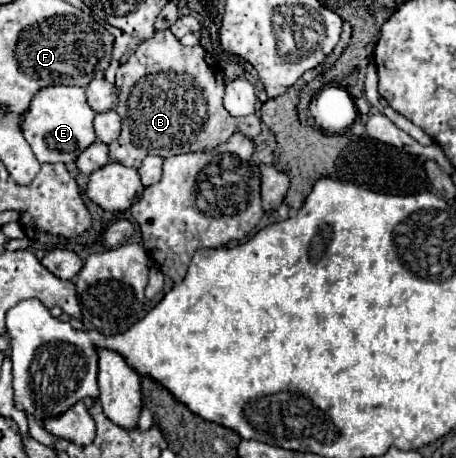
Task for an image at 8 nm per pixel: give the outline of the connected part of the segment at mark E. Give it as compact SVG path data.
M52 85L48 89L40 89L28 107L28 115L22 123L22 133L28 145L32 147L36 159L40 163L68 163L76 161L76 157L96 143L94 121L96 113L86 101L84 87L66 87L66 85Z

